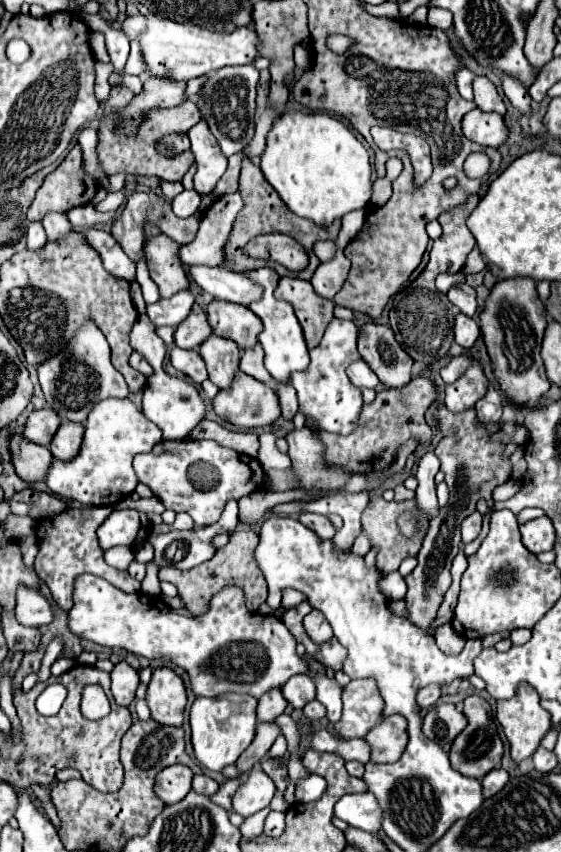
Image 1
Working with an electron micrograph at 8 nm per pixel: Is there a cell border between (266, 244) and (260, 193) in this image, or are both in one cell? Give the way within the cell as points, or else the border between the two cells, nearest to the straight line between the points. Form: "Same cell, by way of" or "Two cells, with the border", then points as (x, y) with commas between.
Two cells, with the border (257, 260), (245, 256), (243, 248), (258, 235), (284, 234), (294, 238), (306, 250)

